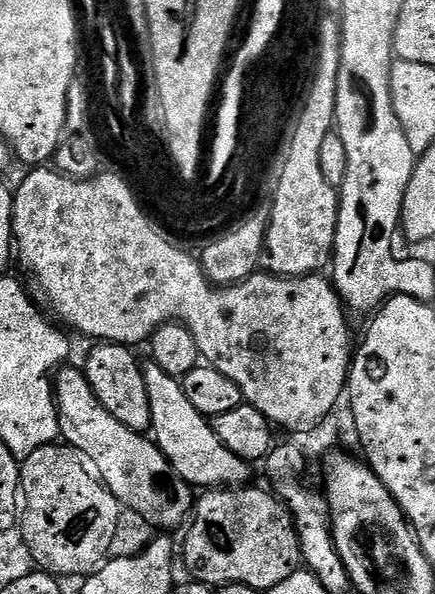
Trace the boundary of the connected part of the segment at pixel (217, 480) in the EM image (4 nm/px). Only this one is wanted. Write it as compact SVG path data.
M153 363L143 369L145 391L149 395L149 410L152 411L151 429L153 440L159 446L165 459L175 470L181 480L200 490L218 489L220 487L243 487L251 477L252 466L243 461L221 439L217 439L214 424L189 403L180 378L165 375L161 367Z

